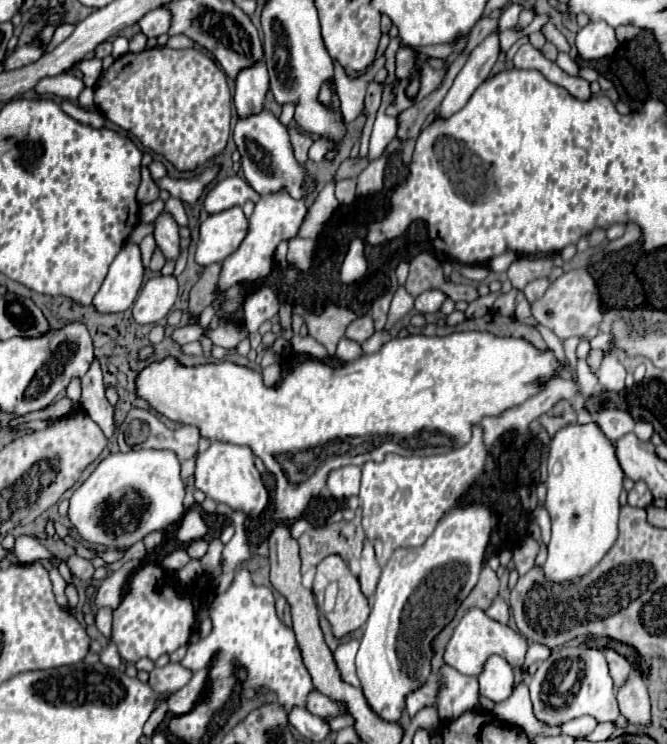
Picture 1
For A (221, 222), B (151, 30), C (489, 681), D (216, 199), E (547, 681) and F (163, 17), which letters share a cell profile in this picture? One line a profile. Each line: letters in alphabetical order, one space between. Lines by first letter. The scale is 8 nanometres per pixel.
A
B F
C
D
E

